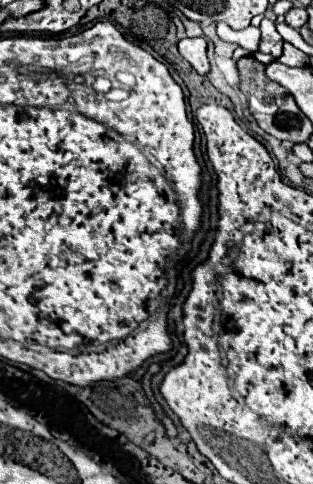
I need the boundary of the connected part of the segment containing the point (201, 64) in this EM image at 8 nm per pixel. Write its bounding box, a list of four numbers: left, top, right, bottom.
[177,38,209,74]

